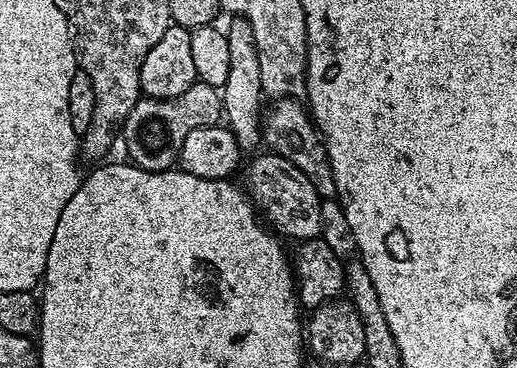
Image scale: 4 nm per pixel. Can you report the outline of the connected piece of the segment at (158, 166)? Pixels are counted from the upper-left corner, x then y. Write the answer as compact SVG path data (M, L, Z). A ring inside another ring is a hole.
M196 82L185 90L185 94L177 94L177 98L153 100L141 98L133 110L129 110L129 118L125 118L121 129L121 144L127 147L130 163L150 172L166 172L178 161L179 151L185 138L192 130L201 130L201 126L219 124L224 115L223 98L220 89Z

